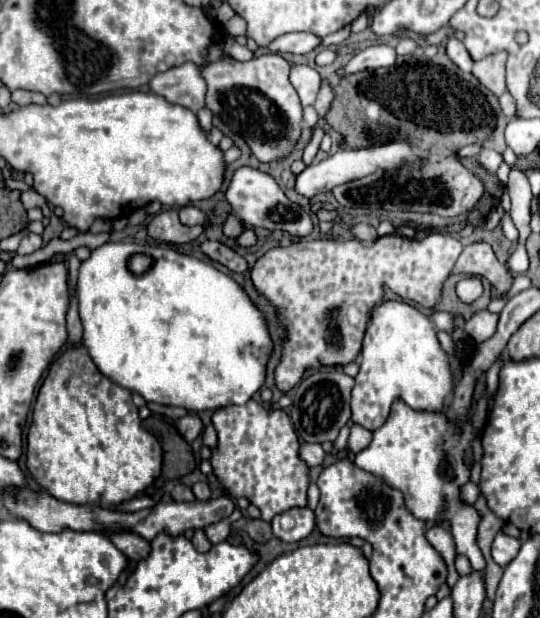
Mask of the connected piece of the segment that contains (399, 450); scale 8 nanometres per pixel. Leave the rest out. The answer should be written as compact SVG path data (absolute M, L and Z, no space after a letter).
M401 399L391 405L387 421L373 433L373 441L367 449L357 453L355 465L371 475L383 479L389 487L403 493L405 507L421 521L433 521L435 525L447 525L457 555L469 557L477 571L485 569L485 559L477 545L479 511L461 499L461 489L469 481L471 463L465 463L465 453L471 451L471 463L479 463L483 457L481 431L473 427L471 415L463 423L463 431L455 435L451 419L445 411L415 411Z

